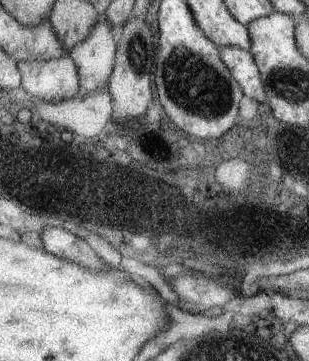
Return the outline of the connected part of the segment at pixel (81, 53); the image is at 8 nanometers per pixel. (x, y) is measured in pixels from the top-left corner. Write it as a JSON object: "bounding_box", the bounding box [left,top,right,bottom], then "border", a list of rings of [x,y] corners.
{"bounding_box":[70,18,116,94],"border":[[[103,18],[93,27],[87,38],[73,47],[70,58],[77,68],[78,94],[92,93],[109,82],[116,58],[116,44],[112,39],[112,28]]]}

